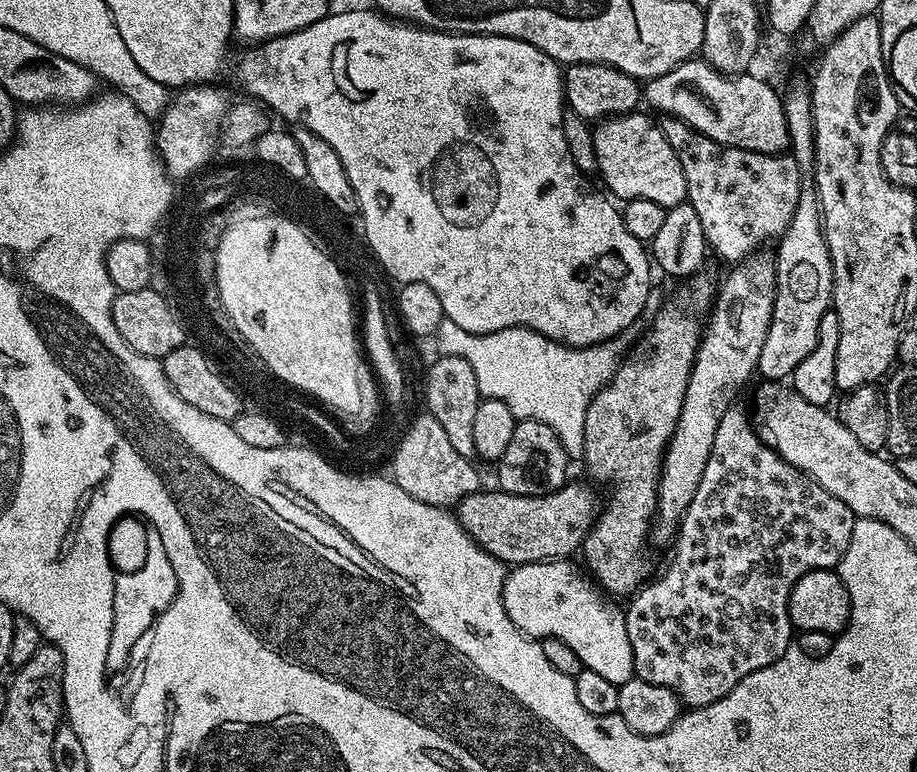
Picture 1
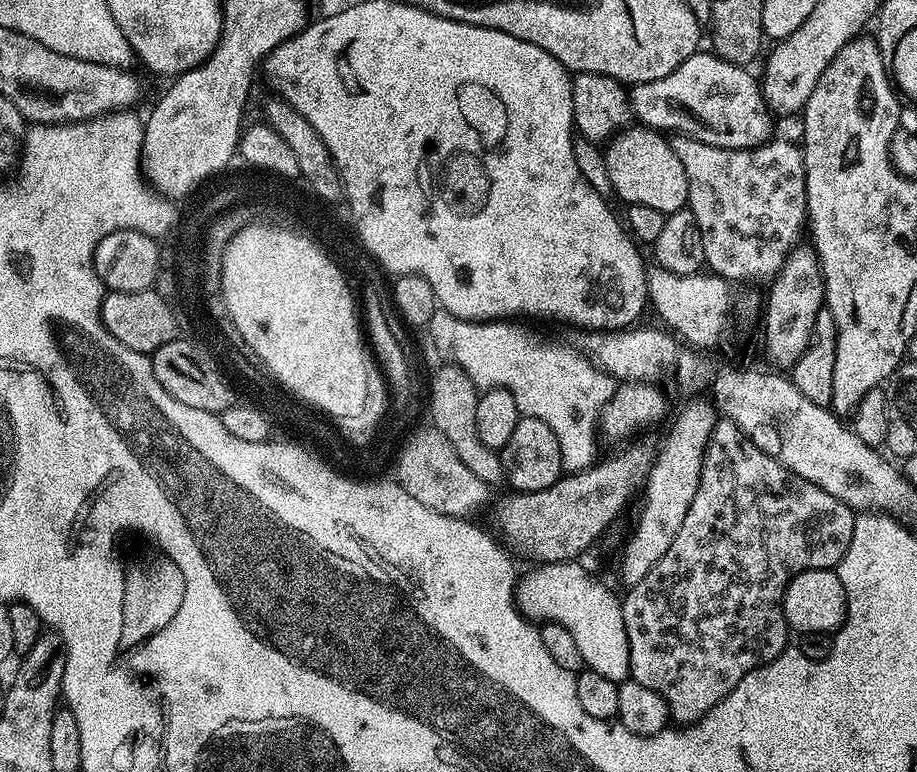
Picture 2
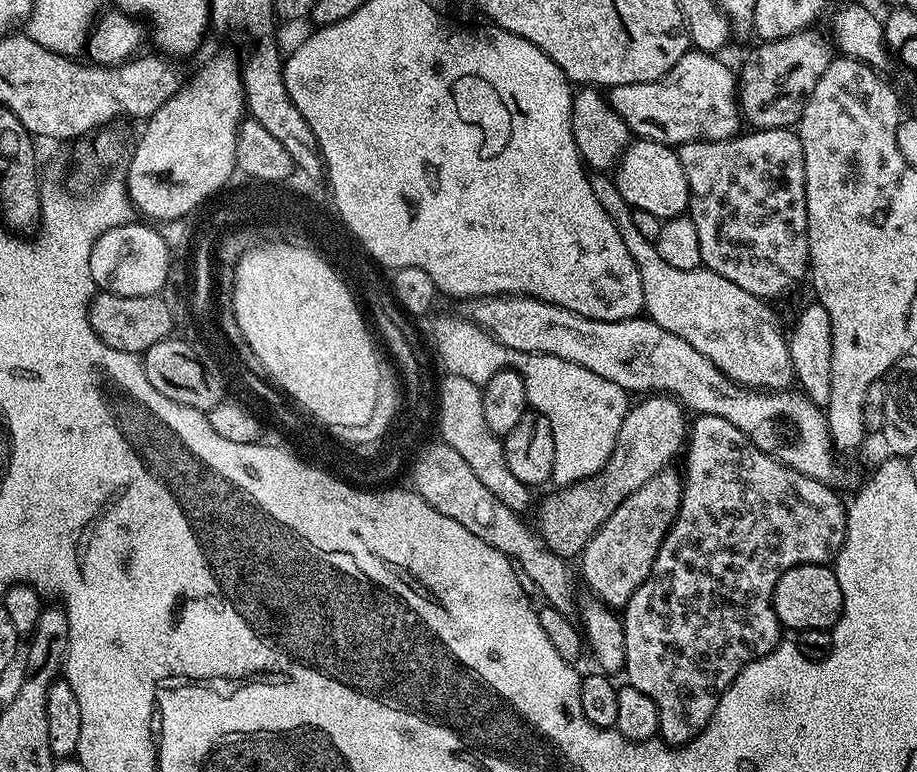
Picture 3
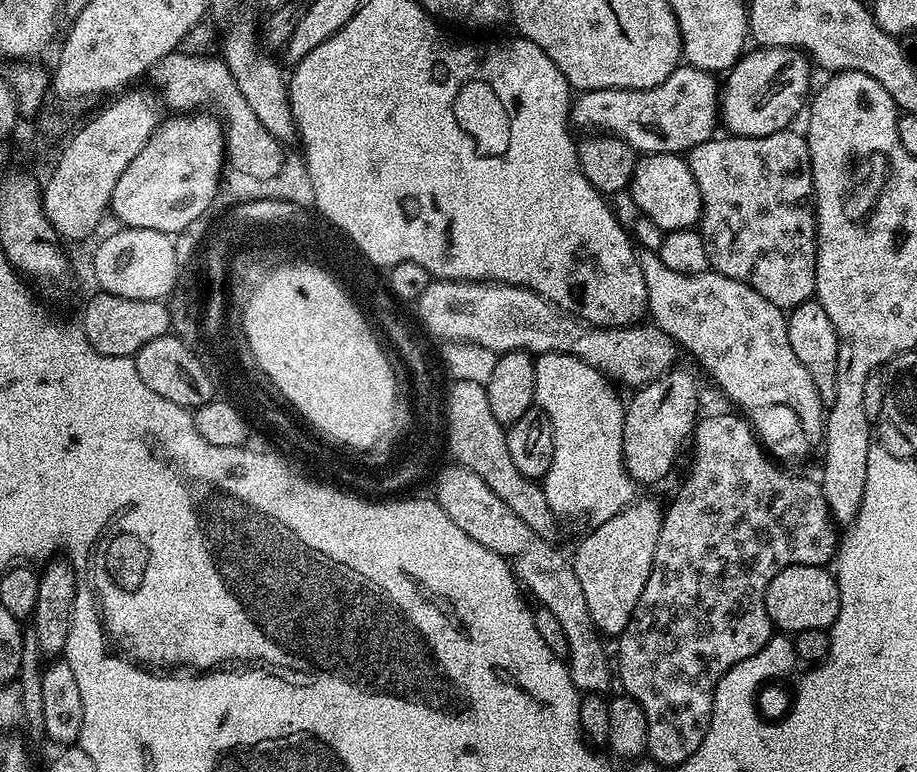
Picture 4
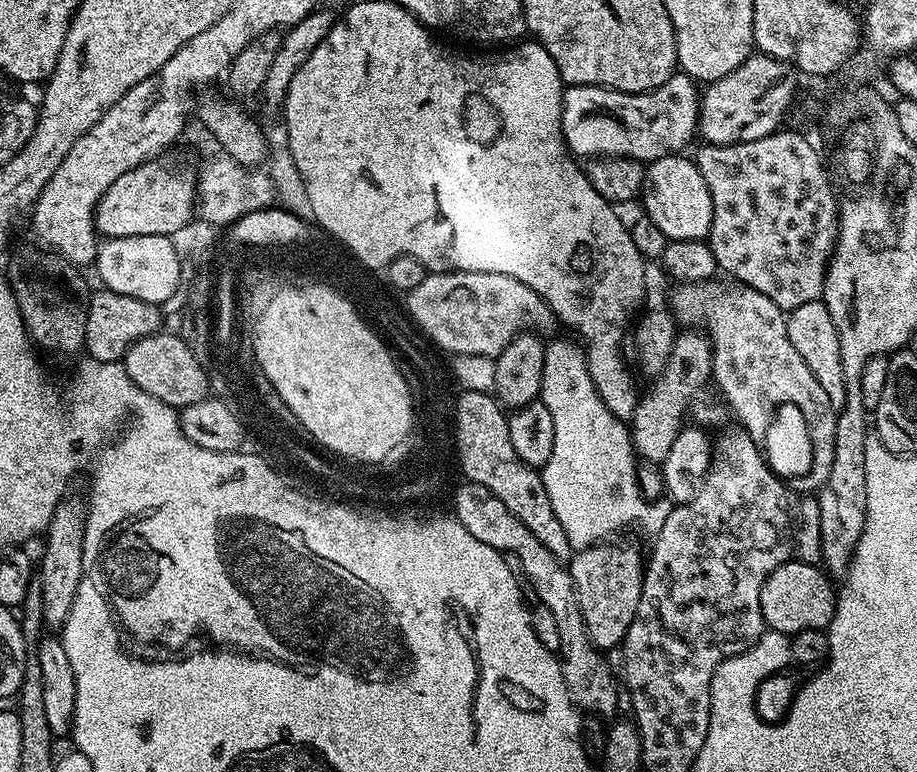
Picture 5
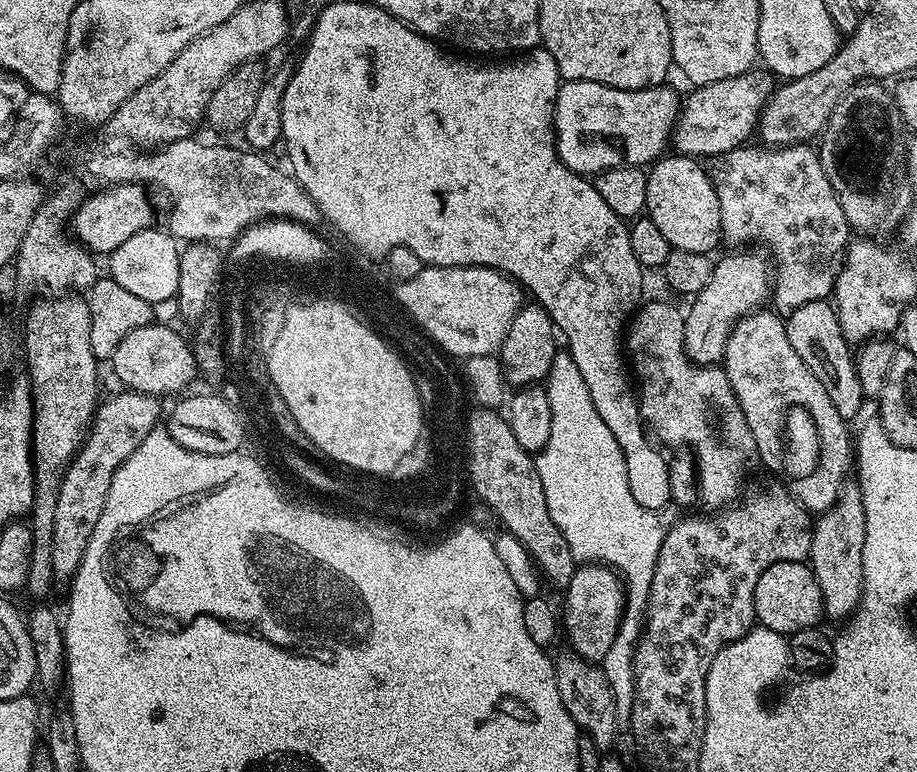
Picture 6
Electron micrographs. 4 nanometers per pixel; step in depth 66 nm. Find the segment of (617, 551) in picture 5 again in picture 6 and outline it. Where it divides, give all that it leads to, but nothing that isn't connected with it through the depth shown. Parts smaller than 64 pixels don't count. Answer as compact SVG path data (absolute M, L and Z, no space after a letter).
M580 566L563 589L562 632L568 635L573 653L589 662L604 662L612 656L612 647L624 616L624 582L607 566Z

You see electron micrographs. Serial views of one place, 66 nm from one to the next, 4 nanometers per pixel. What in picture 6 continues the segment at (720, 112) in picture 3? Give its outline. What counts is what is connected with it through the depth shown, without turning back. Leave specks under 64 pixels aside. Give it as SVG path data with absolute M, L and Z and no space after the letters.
M566 80L561 83L556 95L556 153L560 161L570 170L581 176L591 177L610 170L628 166L648 166L665 155L673 132L676 131L676 119L680 117L682 107L681 93L669 86L643 88L642 90L618 90L598 82L585 80Z

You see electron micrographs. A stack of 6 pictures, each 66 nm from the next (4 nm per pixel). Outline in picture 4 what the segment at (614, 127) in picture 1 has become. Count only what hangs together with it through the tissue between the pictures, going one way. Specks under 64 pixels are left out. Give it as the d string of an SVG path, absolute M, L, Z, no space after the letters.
M674 152L641 155L632 172L631 192L632 200L636 203L635 211L650 218L650 222L658 222L665 233L696 228L700 223L700 214L704 210L702 198L698 182L694 182L694 174L690 174L690 166L683 155Z

